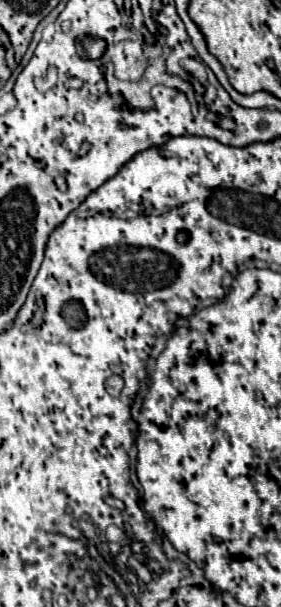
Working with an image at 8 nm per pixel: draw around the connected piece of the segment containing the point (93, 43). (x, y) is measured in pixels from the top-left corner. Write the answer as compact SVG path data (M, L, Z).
M87 38L87 42L89 42L89 46L87 46L87 50L85 50L85 56L87 56L87 58L99 58L99 56L103 56L105 46L107 46L103 40Z

